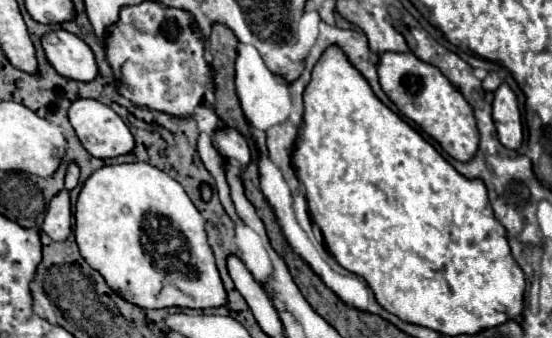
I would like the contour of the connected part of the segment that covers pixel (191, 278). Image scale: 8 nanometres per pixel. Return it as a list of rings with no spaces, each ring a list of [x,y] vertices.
[[[145,162],[103,166],[83,184],[75,206],[75,240],[81,256],[127,302],[139,308],[219,308],[227,304],[215,256],[207,244],[205,222],[187,192],[169,174]]]

